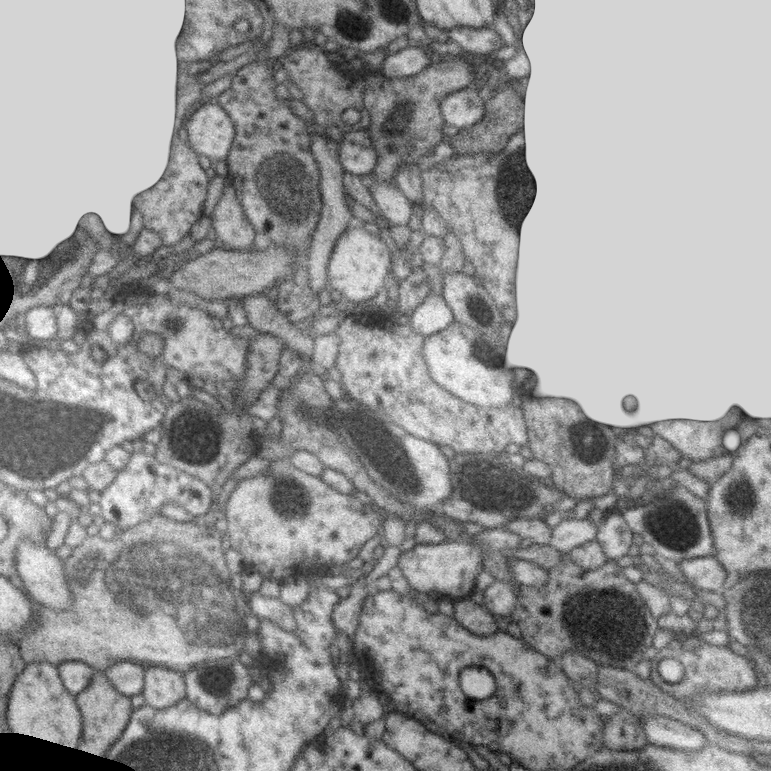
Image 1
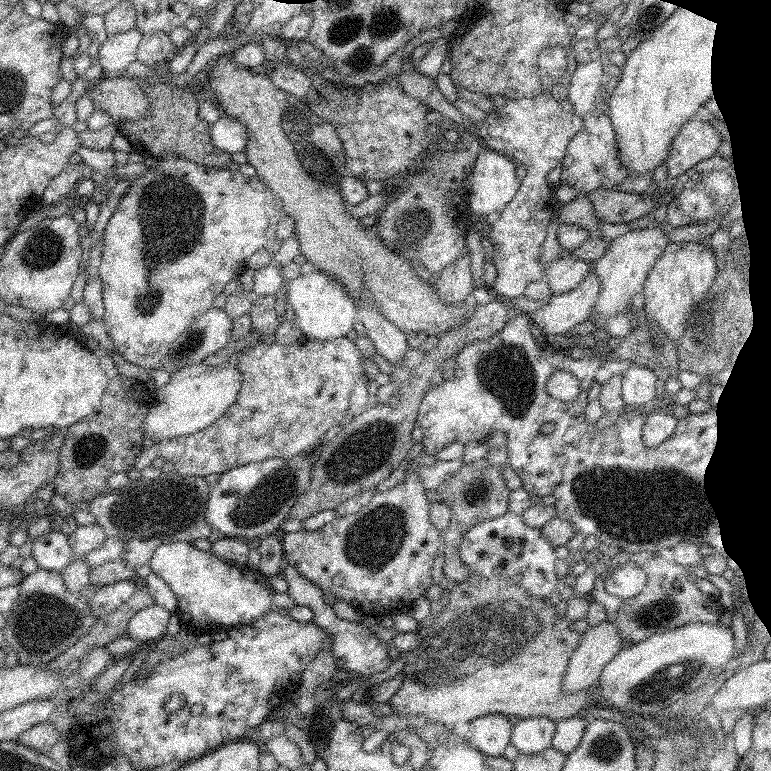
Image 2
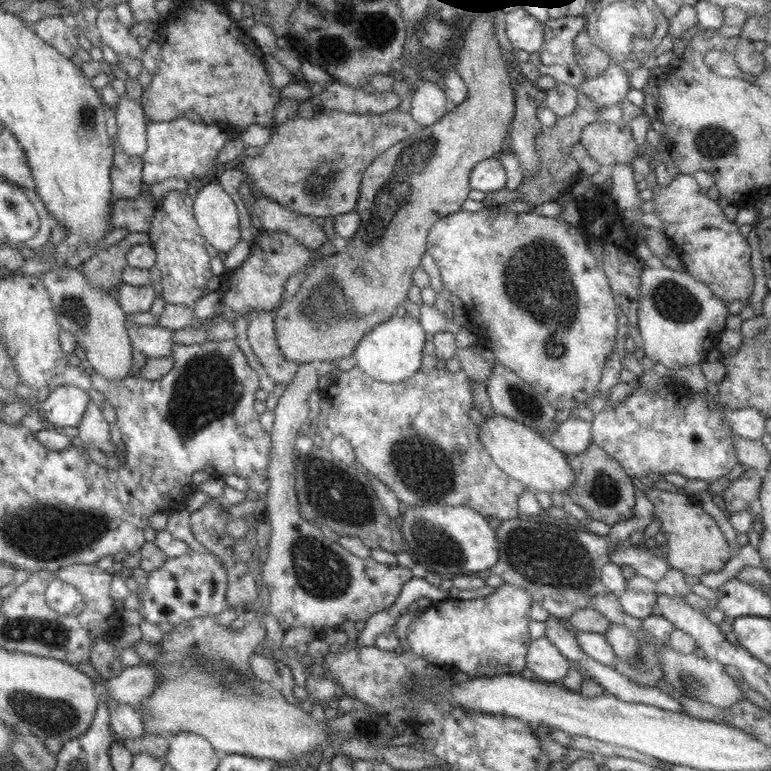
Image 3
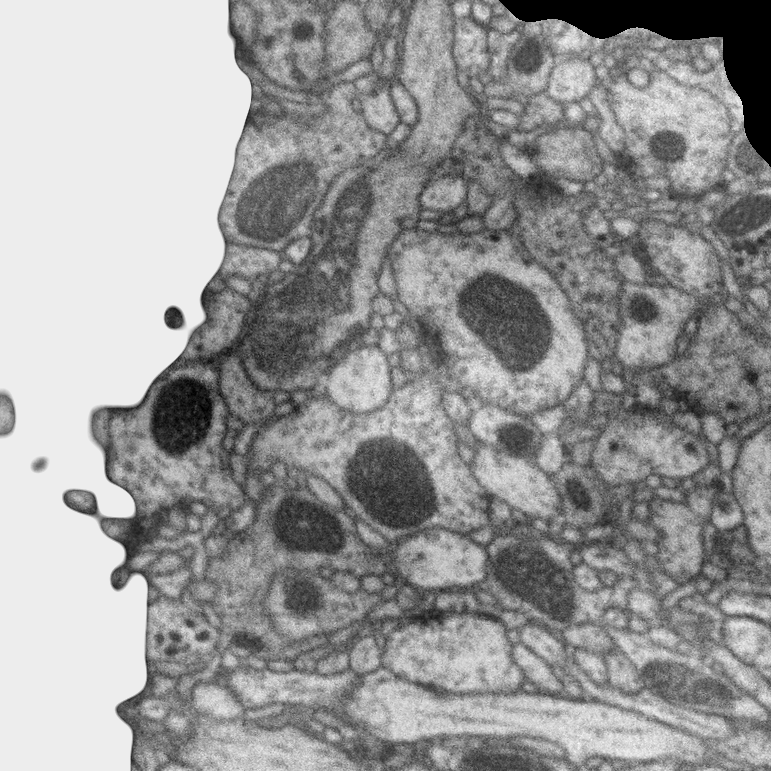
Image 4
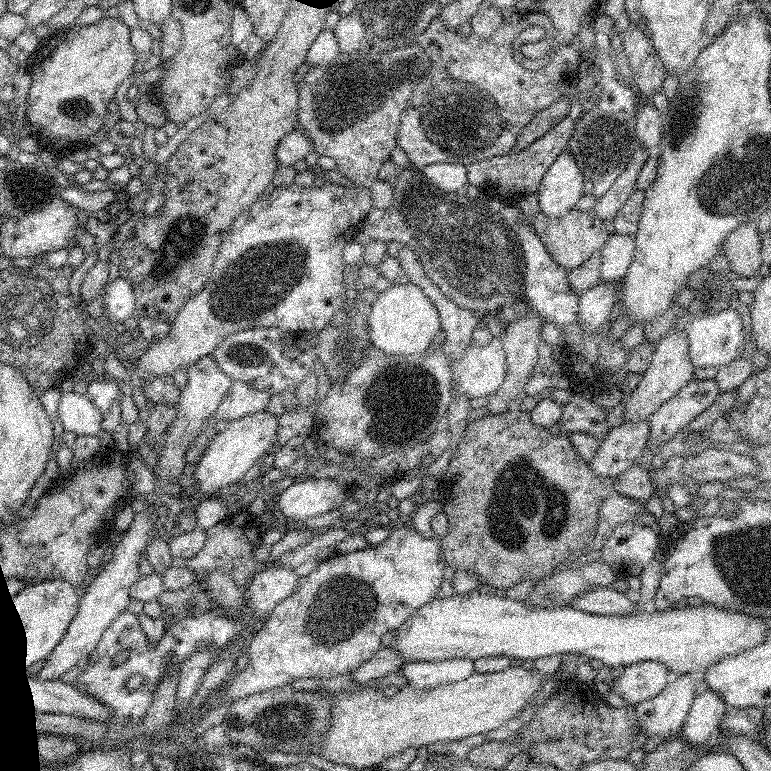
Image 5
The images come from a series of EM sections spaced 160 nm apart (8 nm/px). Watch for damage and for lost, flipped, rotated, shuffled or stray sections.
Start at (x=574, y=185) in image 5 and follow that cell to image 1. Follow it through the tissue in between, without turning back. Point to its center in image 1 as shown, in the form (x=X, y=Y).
(x=210, y=131)

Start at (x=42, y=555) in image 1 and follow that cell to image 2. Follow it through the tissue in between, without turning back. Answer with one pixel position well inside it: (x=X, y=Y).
(x=598, y=646)

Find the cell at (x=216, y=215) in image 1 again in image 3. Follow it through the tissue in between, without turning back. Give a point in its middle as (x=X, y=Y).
(x=261, y=337)

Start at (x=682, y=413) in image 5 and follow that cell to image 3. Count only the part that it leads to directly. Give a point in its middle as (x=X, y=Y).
(x=93, y=430)

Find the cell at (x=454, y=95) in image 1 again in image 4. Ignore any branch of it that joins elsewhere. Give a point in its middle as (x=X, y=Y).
(x=444, y=194)

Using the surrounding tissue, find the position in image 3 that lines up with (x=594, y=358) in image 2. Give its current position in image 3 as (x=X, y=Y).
(x=105, y=379)

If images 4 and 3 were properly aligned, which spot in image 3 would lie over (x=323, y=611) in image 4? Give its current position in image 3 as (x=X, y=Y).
(x=347, y=588)

